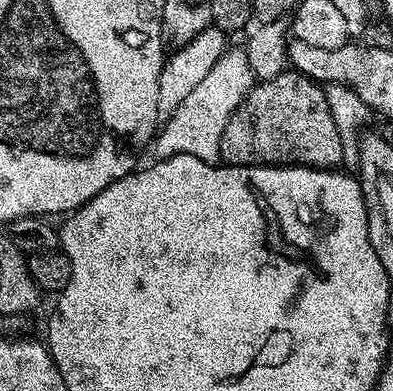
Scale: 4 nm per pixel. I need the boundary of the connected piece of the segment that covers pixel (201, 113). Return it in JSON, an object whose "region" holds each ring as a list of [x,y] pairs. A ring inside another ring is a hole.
{"region":[[[226,47],[219,62],[215,62],[211,71],[199,81],[199,86],[195,86],[195,90],[191,90],[191,94],[187,94],[187,98],[179,102],[172,116],[164,117],[151,145],[154,157],[166,160],[175,154],[191,154],[191,158],[199,158],[208,164],[218,163],[221,160],[223,130],[254,83],[255,77],[247,62],[244,47]]]}

